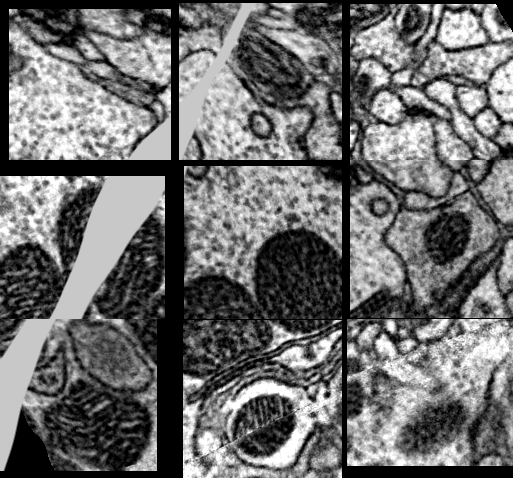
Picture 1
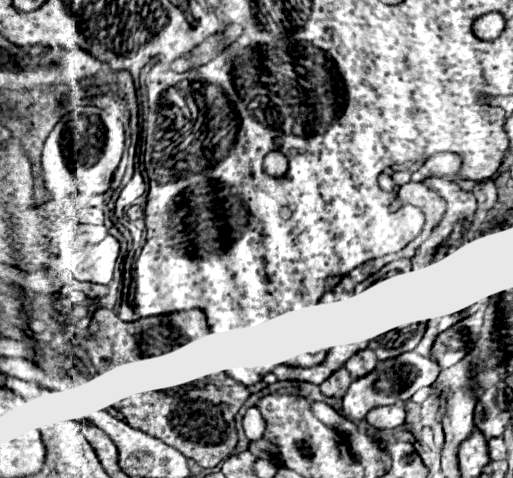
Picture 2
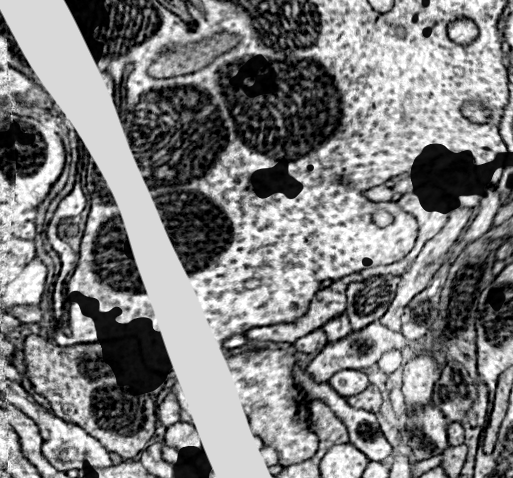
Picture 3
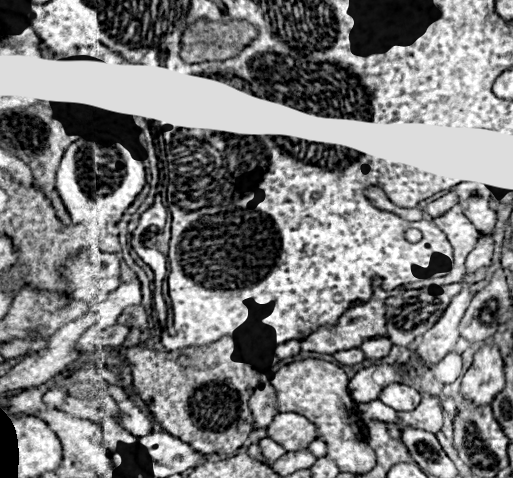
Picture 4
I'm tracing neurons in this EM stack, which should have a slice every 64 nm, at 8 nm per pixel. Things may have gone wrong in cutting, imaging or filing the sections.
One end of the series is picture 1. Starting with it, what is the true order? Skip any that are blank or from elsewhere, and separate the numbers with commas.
1, 4, 3, 2

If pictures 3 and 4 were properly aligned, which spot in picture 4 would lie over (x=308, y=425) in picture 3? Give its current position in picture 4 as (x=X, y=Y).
(x=368, y=435)

